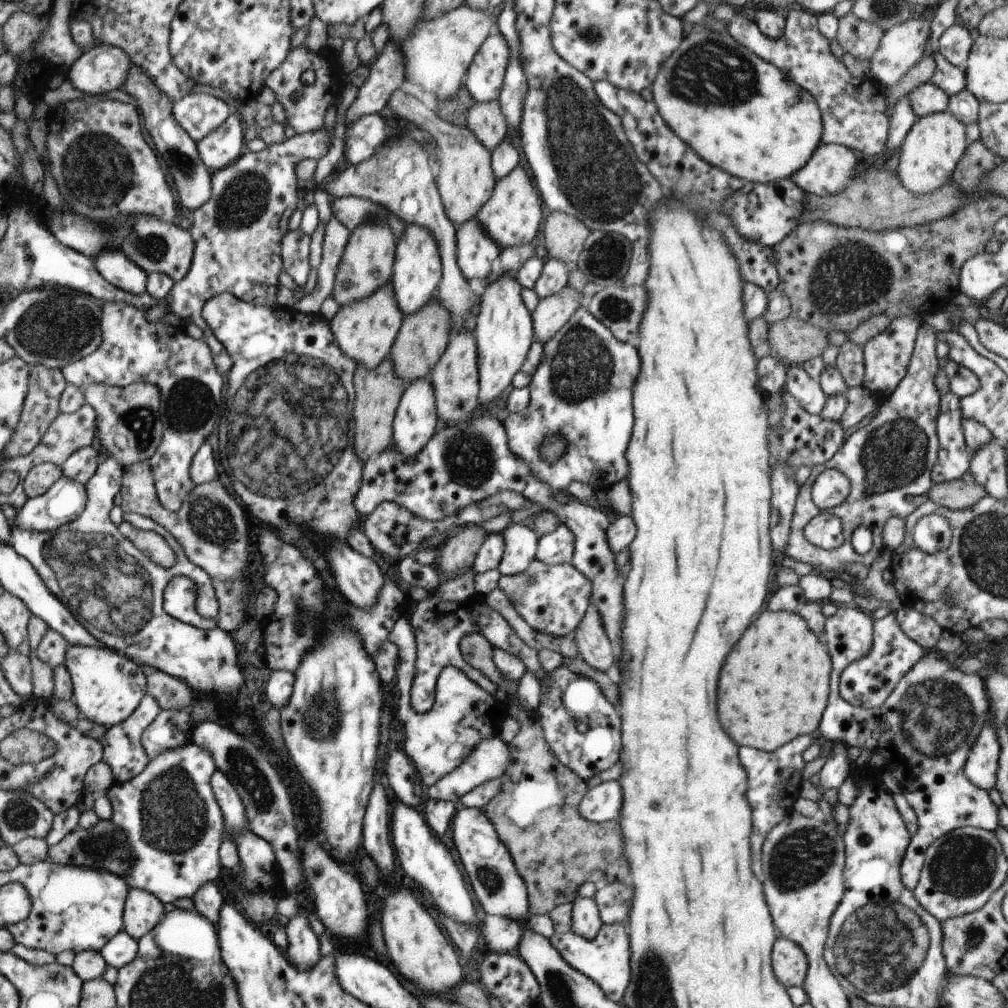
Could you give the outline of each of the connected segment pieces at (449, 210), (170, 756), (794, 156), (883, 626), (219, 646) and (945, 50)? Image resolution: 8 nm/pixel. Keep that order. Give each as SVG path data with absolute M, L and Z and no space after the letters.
M395 90L391 92L387 100L387 116L391 116L395 122L405 120L407 126L419 126L419 130L427 130L431 138L437 142L437 158L439 158L439 172L437 172L437 190L441 196L441 204L445 210L447 220L459 228L463 222L471 222L475 214L483 208L483 204L491 198L495 188L495 176L491 172L491 152L473 136L471 130L465 126L453 126L445 120L441 120L435 112L421 106L421 100Z
M191 742L187 746L177 746L159 754L137 778L129 782L113 782L109 792L105 792L113 808L111 822L127 834L127 842L131 846L133 864L127 874L129 886L151 892L163 904L173 904L175 900L183 898L191 900L203 884L221 880L225 872L219 864L219 846L223 842L223 812L211 790L211 776L215 770L217 768L211 754Z
M705 28L683 36L677 50L657 72L651 92L659 116L679 140L683 140L707 164L717 166L749 184L767 184L791 178L791 174L807 164L821 142L823 126L815 98L795 82L787 80L779 68L757 54L747 52L745 46L733 40L727 32L713 32Z
M887 614L883 620L873 620L873 634L871 634L871 648L869 652L859 658L849 662L839 678L839 694L845 702L857 706L857 708L865 708L865 710L873 710L879 708L889 694L893 692L893 688L897 686L897 682L925 656L925 650L911 642L911 638L907 638L895 620L895 614Z
M105 454L93 478L85 484L87 504L77 520L41 534L21 530L17 526L15 514L15 518L11 520L11 528L15 528L11 532L11 546L35 568L47 590L55 598L59 598L65 608L71 608L73 614L81 620L81 624L87 626L93 634L97 634L97 638L101 638L107 646L111 646L111 650L121 650L121 654L129 654L137 666L147 666L185 682L187 686L191 686L197 698L203 698L203 694L217 698L221 710L219 716L225 722L231 720L231 728L237 734L241 734L253 744L259 744L259 738L255 736L259 732L249 724L251 720L243 718L241 714L235 716L233 708L229 712L229 708L223 706L223 700L229 700L243 680L235 666L235 656L239 652L235 642L231 642L225 630L199 630L183 624L181 620L169 616L163 610L163 590L175 576L185 576L197 584L197 602L201 606L199 614L215 620L215 616L219 614L219 600L213 590L211 578L205 570L191 564L177 540L151 518L135 512L123 514L123 522L129 522L141 532L155 532L167 542L171 552L175 552L175 564L171 568L155 564L129 538L125 538L119 528L109 522L109 510L113 508L113 496L121 492L121 480L123 464Z
M953 24L939 36L939 54L953 66L961 68L967 62L967 56L973 46L973 32L969 32L965 26Z

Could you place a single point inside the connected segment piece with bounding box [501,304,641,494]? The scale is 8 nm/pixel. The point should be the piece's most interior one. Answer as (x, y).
(582, 388)

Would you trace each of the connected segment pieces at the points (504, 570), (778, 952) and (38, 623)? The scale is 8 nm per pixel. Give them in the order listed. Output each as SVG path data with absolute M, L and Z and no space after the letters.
M521 524L507 526L503 530L503 538L505 538L505 550L495 570L499 570L501 576L517 576L533 564L539 538L535 536L533 530Z
M779 938L771 950L771 966L773 966L775 978L785 988L803 986L805 974L807 974L807 956L799 948L799 944Z
M31 616L29 618L27 642L29 642L29 648L31 648L29 660L31 660L31 678L33 678L33 696L49 700L53 696L53 682L55 682L53 674L55 674L55 668L45 664L43 660L39 660L39 656L35 652L39 648L39 642L41 642L43 634L45 634L45 628L47 628L47 624L39 616Z

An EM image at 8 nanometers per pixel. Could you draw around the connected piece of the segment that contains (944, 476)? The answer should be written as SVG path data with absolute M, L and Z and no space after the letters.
M949 392L941 398L939 416L937 416L939 452L931 472L933 484L959 480L965 472L969 472L971 452L967 448L961 422L963 418L959 410L959 398Z

